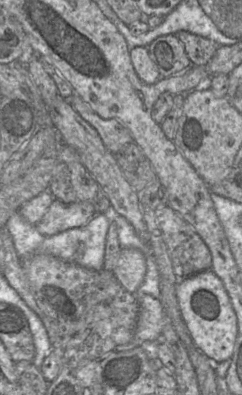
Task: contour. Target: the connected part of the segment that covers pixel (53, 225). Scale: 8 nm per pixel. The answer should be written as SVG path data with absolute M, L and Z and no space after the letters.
M54 199L35 227L41 235L53 236L86 225L96 214L89 202L64 203Z

